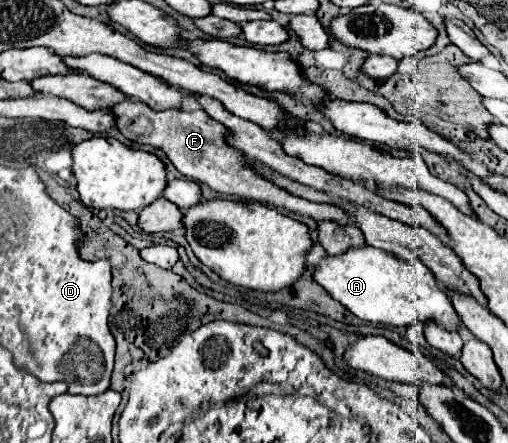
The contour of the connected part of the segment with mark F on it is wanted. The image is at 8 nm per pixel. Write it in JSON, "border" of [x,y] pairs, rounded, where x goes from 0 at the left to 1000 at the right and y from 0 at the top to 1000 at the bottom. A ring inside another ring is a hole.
{"border":[[[248,226],[232,239],[224,239],[220,253],[228,262],[232,293],[252,316],[276,321],[276,325],[295,325],[295,330],[323,339],[350,388],[358,388],[362,397],[370,397],[386,411],[409,415],[417,429],[425,429],[433,438],[465,442],[484,456],[512,456],[524,465],[559,470],[559,474],[583,479],[591,488],[610,488],[622,501],[638,501],[638,497],[669,501],[669,506],[689,501],[685,479],[669,474],[669,465],[654,465],[646,456],[606,456],[602,447],[583,447],[579,438],[567,438],[567,429],[547,429],[547,420],[539,411],[528,411],[528,402],[520,402],[516,393],[504,393],[504,384],[496,384],[496,375],[488,375],[484,352],[472,348],[472,339],[465,339],[461,330],[449,330],[449,316],[445,316],[449,293],[433,275],[409,266],[409,257],[402,257],[402,248],[382,248],[382,253],[319,248],[319,253],[307,253],[307,248],[291,244],[283,230]]]}

